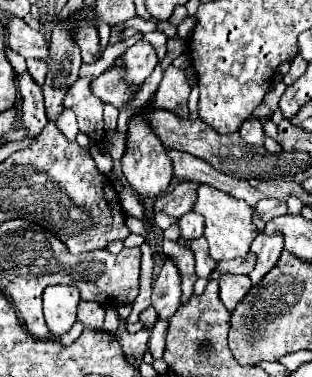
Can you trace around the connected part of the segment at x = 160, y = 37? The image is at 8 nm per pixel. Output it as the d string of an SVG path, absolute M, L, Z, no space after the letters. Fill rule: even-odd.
M163 31L143 33L143 39L155 47L155 51L157 51L157 57L159 57L159 59L163 59L163 57L165 57L165 51L167 51L167 49L165 49L167 37L165 37L165 33L163 33Z

